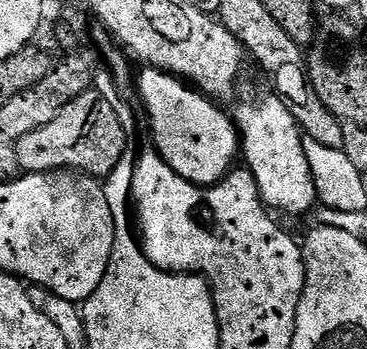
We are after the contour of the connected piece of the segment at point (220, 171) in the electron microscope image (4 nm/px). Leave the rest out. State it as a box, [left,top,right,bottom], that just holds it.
[137,68,241,186]

